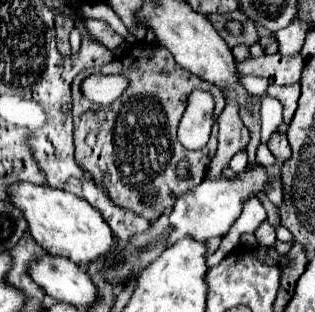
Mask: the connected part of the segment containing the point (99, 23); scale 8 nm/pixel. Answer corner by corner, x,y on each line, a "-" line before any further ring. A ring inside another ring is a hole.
79,18
79,22
83,22
83,24
87,26
87,30
89,30
101,44
105,44
109,50
117,50
117,48
125,42
125,38
119,36
119,34
115,34
115,32
111,30
111,26
109,26
107,22
103,22
103,20
83,20
83,18

